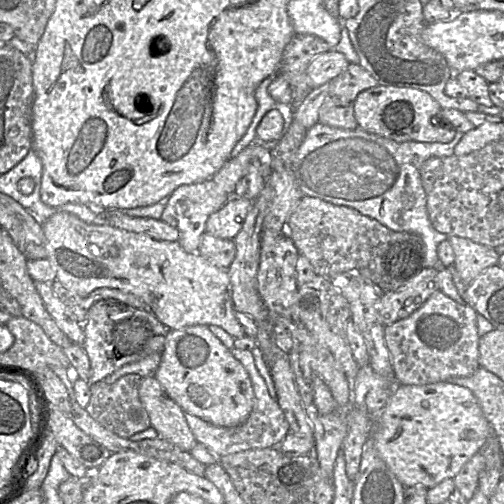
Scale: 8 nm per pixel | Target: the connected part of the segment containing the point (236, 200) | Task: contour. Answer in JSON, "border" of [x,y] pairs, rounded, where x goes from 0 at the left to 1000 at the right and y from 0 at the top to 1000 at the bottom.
{"border":[[[470,387],[456,389],[433,419],[417,427],[409,440],[409,460],[431,472],[464,476],[500,405],[502,399],[488,393]]]}

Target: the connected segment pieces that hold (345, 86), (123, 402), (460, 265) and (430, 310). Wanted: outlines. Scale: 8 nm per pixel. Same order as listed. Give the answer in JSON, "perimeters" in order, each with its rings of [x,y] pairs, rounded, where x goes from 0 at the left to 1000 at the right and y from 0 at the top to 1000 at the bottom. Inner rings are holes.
{"perimeters":[[[[694,125],[653,167],[651,188],[633,216],[631,242],[690,258],[708,254],[702,200],[716,181],[752,169],[750,163],[712,127]]],[[[252,742],[228,756],[210,760],[196,756],[179,764],[181,788],[169,813],[198,843],[242,869],[282,857],[300,845],[296,825],[278,794],[276,770],[282,748]]],[[[891,468],[889,478],[903,506],[901,530],[927,567],[960,536],[988,526],[982,492],[913,468]]],[[[873,575],[810,629],[762,649],[762,671],[772,694],[782,750],[796,764],[843,764],[883,758],[897,748],[925,748],[950,726],[946,619],[929,603],[897,595]]]]}

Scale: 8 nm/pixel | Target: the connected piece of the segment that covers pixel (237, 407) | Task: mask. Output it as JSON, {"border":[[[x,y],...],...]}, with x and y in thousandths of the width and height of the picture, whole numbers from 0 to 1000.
{"border":[[[407,645],[335,655],[319,718],[306,746],[365,819],[425,845],[478,843],[504,808],[506,786],[490,734]]]}

